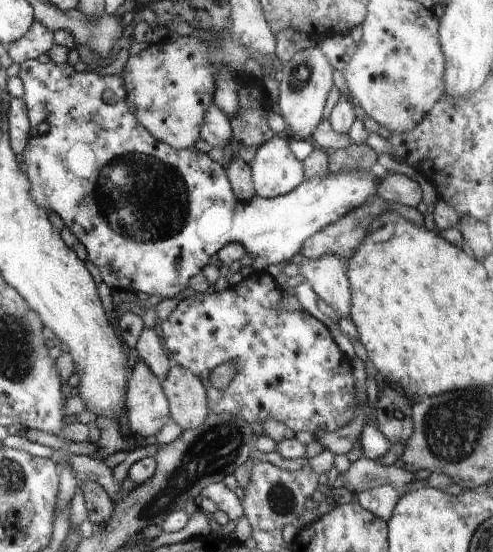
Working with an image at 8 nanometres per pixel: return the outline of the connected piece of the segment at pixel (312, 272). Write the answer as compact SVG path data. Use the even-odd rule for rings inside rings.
M323 255L319 259L299 257L297 267L315 293L335 311L338 318L350 317L351 287L345 262L335 255Z

